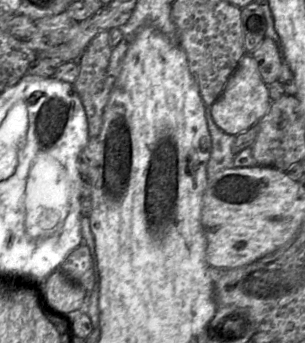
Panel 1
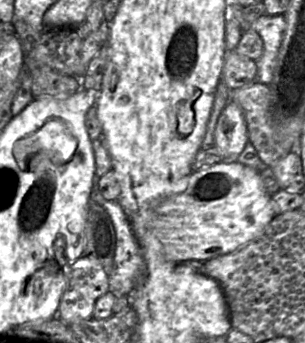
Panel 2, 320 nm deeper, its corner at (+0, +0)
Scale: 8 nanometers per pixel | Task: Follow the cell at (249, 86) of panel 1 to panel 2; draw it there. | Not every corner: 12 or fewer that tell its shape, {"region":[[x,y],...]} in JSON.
{"region":[[229,101],[214,132],[225,160],[237,160],[248,142],[239,105]]}

